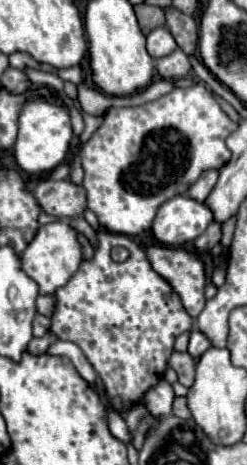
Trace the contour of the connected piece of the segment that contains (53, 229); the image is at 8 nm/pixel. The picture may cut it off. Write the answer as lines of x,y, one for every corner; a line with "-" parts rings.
55,221
49,225
41,225
35,239
27,245
27,249
21,255
21,269
29,273
29,277
39,285
39,295
53,295
79,269
81,259
83,257
81,245
77,241
77,231
63,221

